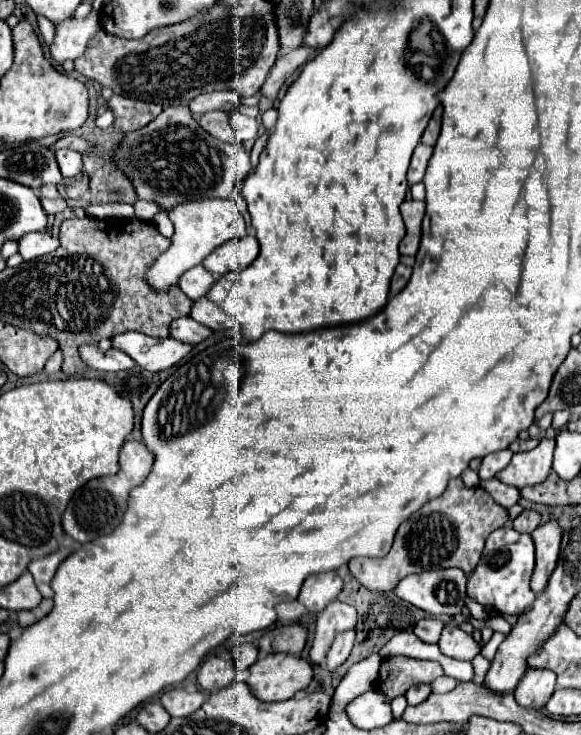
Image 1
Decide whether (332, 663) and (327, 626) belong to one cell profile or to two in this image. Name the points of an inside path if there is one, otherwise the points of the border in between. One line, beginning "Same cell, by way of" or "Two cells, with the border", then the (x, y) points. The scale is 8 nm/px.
Two cells, with the border (326, 666), (326, 653), (327, 650), (329, 650), (330, 645), (333, 643), (335, 634), (337, 632), (342, 632), (346, 629), (356, 627)

